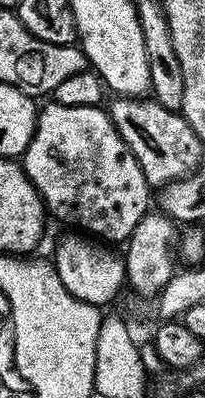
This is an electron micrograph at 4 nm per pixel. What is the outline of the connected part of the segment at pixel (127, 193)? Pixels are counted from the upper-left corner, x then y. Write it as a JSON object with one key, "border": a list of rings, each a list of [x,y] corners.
{"border":[[[51,100],[47,107],[38,111],[35,119],[35,131],[29,148],[23,153],[21,165],[27,173],[27,179],[34,184],[43,197],[48,215],[60,218],[67,228],[74,228],[87,236],[94,236],[104,243],[126,243],[133,228],[153,206],[153,187],[145,180],[141,164],[129,152],[125,140],[117,132],[110,113],[102,105],[85,108],[69,108],[65,104]]]}

